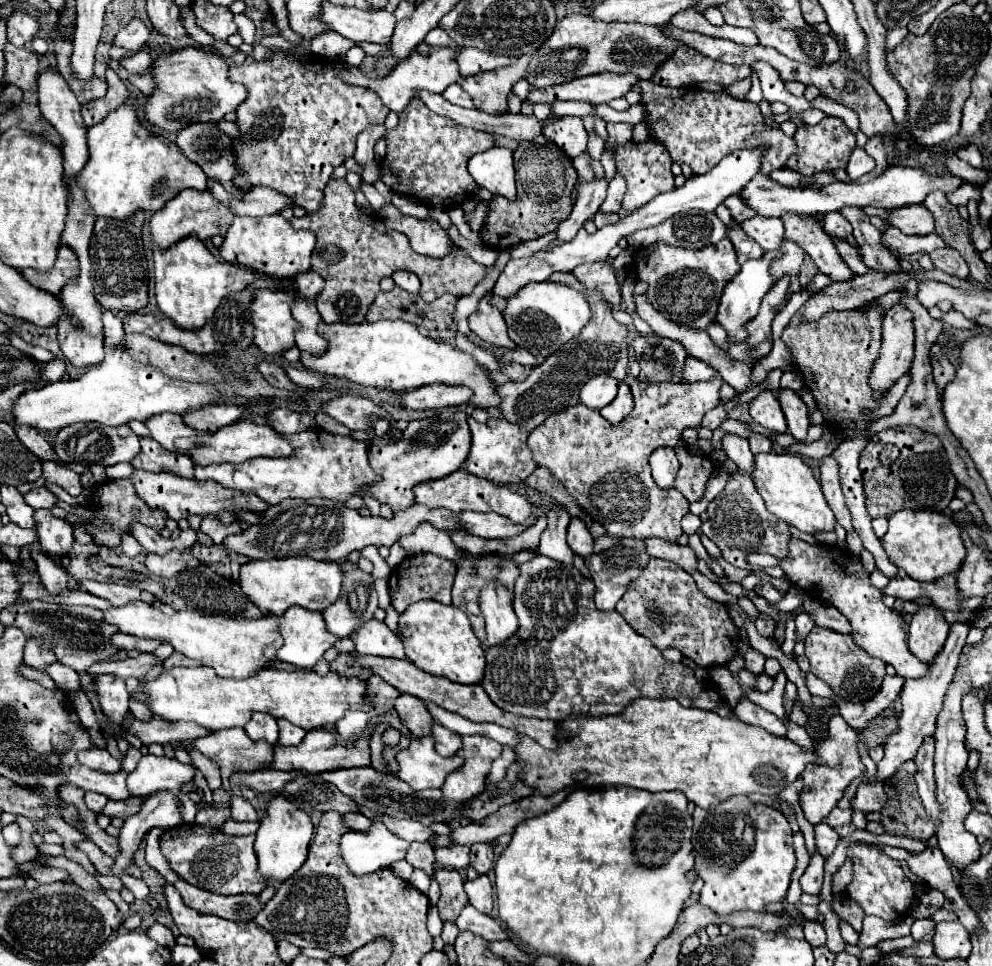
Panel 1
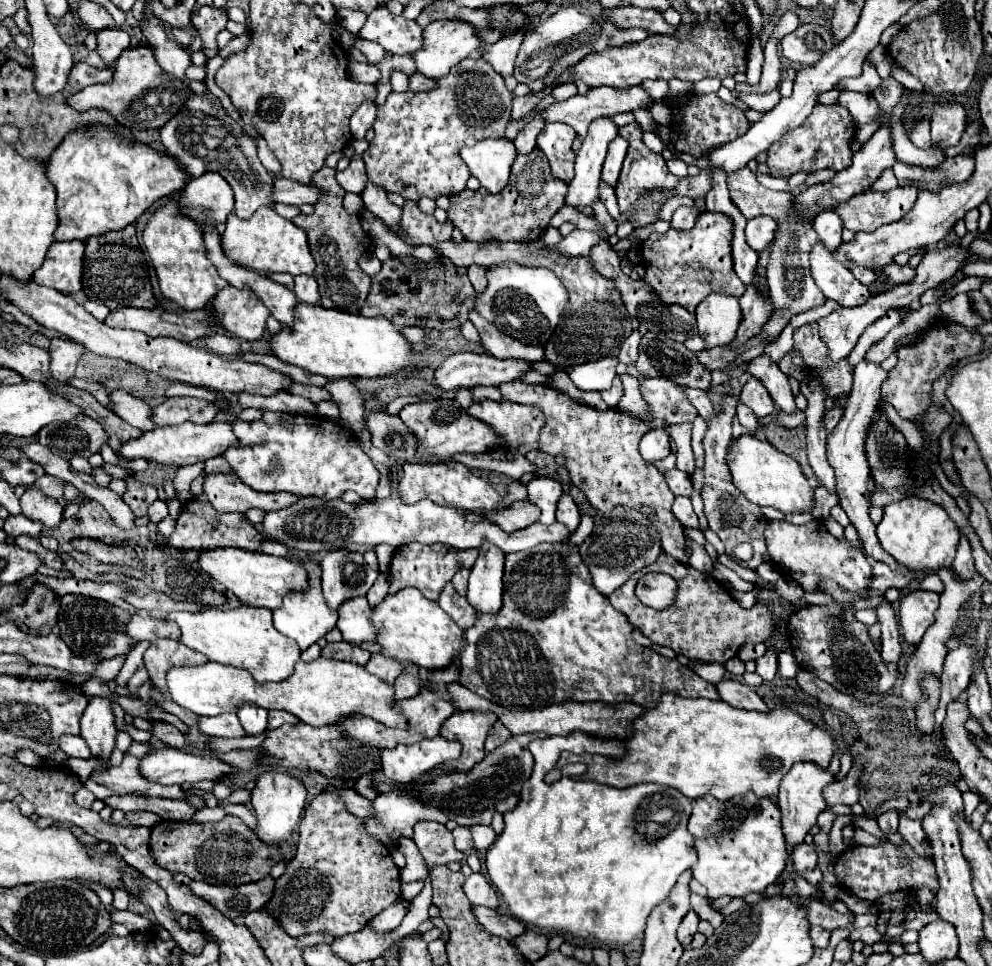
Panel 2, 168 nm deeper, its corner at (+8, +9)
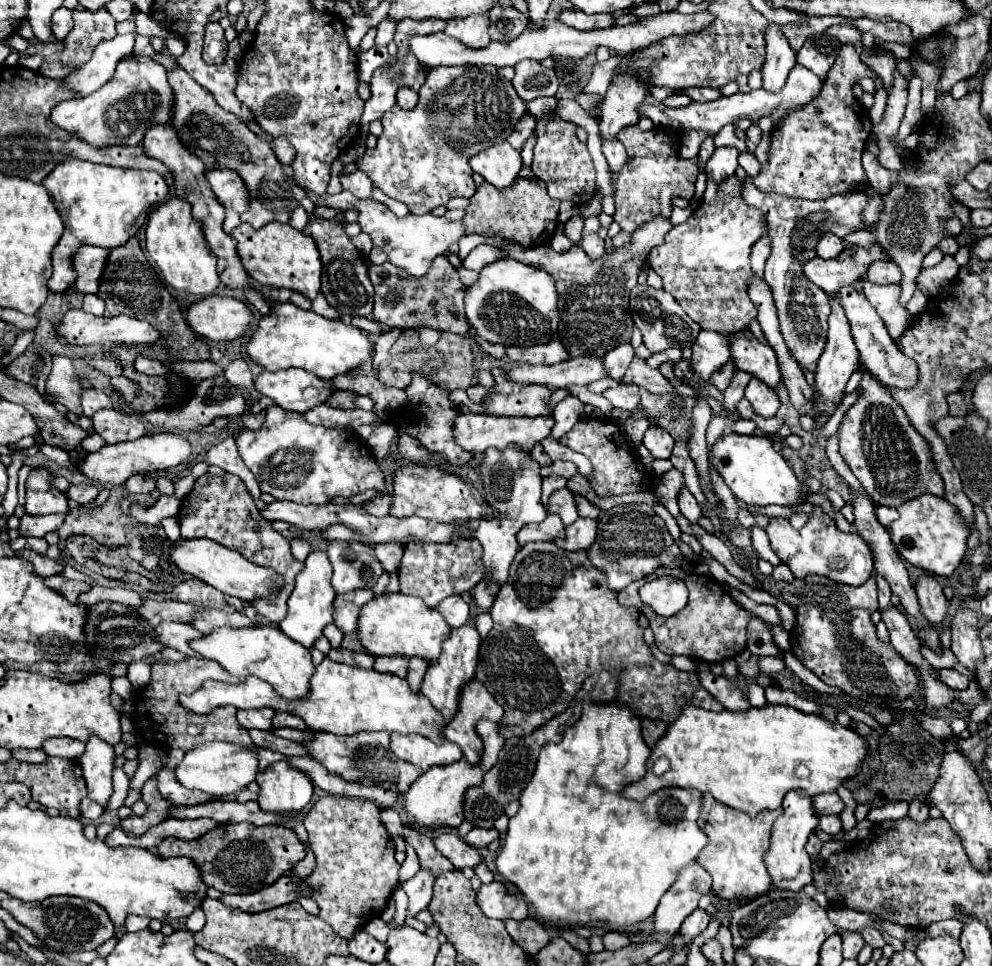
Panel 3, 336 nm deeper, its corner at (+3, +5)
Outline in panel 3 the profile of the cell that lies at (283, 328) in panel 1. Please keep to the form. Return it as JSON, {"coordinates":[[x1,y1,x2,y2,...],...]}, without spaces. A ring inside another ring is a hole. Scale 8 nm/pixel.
{"coordinates":[[209,296,191,304,187,310,191,330,209,340,241,338,253,320,255,314,249,304,231,296]]}

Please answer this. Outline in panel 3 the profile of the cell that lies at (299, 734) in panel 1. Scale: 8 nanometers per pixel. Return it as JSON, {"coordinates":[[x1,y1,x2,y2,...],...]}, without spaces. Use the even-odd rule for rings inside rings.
{"coordinates":[[277,712,273,718,273,728,295,728,295,730,305,730,305,722,293,714,287,712]]}

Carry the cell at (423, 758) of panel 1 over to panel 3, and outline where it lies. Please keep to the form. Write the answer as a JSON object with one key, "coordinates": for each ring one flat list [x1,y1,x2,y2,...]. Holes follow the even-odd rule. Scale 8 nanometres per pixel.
{"coordinates":[[391,734,391,750,397,758,417,766,421,772,425,772,431,766,453,764,463,758,463,752,455,742,445,740,443,744,435,744,429,738,417,734]]}

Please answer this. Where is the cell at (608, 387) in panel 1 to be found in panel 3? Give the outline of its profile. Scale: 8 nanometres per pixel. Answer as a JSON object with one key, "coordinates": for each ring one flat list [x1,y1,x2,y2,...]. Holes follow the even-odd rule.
{"coordinates":[[631,344,629,346,617,346,617,350,611,350,609,354,605,354,603,366,605,366,609,378,615,382,621,382,621,378,625,376,625,370,631,364,633,356,635,356,635,352,633,352]]}

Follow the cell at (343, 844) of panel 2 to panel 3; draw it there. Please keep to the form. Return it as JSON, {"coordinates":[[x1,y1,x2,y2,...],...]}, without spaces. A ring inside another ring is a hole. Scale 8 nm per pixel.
{"coordinates":[[331,794,319,798,305,814,305,828,309,832,311,850,315,852,315,870,305,878,305,884,309,886,311,892,309,898,317,902,319,918,325,920,341,938,349,940,371,918,379,916,375,910,367,910,365,906,387,904,393,888,397,888,399,864,395,860,395,844,379,820,379,808,373,802,361,798,331,796]]}

